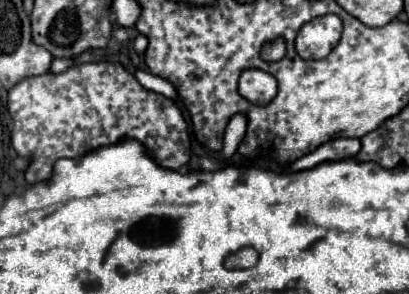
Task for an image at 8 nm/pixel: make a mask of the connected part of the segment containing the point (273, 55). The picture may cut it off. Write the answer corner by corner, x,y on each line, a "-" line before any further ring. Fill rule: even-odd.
283,39
267,43
261,49
261,59
263,61
279,61
279,59
283,59
283,55
285,55
285,41

